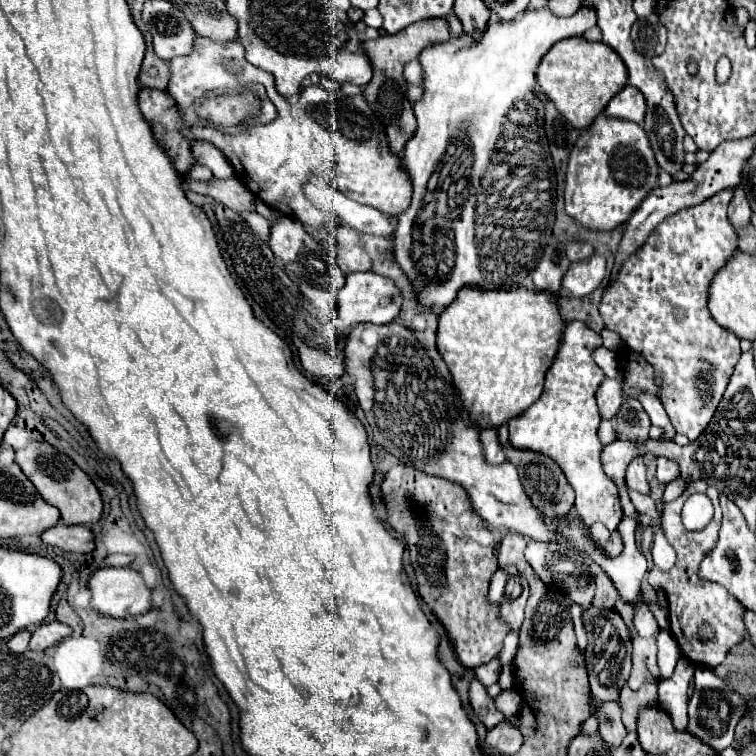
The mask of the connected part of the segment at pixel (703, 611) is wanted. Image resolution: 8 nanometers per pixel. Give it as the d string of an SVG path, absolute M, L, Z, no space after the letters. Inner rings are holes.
M704 479L690 481L686 485L684 493L678 499L662 505L662 525L664 525L666 539L676 549L676 563L670 571L660 571L658 567L652 567L648 571L648 583L650 585L660 585L666 593L670 631L672 631L674 639L678 641L682 655L686 659L690 659L692 663L706 665L710 669L718 667L724 661L724 657L726 657L726 653L730 651L732 645L748 639L748 629L744 625L744 611L746 609L740 605L740 601L734 599L728 591L724 591L724 587L720 587L718 583L704 583L696 575L696 571L700 569L700 559L704 559L704 555L708 553L708 547L712 547L712 543L716 543L716 535L718 535L718 529L720 529L720 519L722 519L722 511L720 511L720 505L718 505L718 491L714 487L710 487ZM692 493L708 495L712 505L714 505L712 521L700 531L688 531L684 527L682 519L680 519L680 511L682 511L684 501ZM702 623L710 623L716 631L716 637L708 643L702 643L698 639L698 627Z

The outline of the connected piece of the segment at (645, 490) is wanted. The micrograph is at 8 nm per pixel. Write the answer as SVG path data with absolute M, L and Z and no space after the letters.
M636 457L628 469L626 469L626 483L630 489L642 493L642 495L648 495L650 493L650 485L648 485L648 479L646 479L646 467L644 467L644 461L642 457Z

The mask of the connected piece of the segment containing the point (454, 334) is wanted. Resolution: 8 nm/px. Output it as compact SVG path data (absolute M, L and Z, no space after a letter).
M524 285L496 291L462 287L458 291L456 299L440 313L438 351L454 377L454 385L460 391L464 407L474 417L478 427L500 427L542 395L544 375L558 353L562 333L564 321L558 311L558 295L552 291L528 289Z

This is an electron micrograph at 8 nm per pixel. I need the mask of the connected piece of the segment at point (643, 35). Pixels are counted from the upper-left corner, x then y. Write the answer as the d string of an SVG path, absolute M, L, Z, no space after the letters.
M652 13L648 17L638 17L632 27L632 39L634 39L636 49L644 57L652 59L654 55L660 55L664 51L666 27L656 13Z

